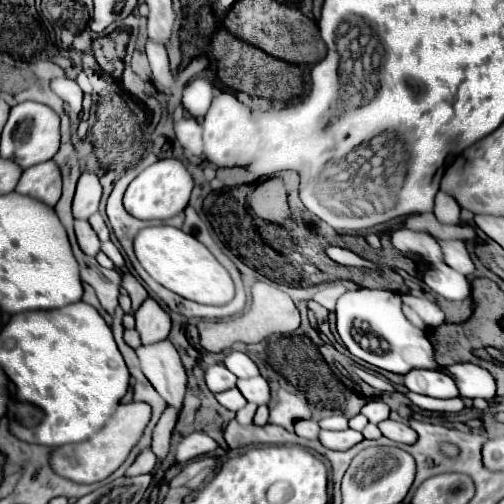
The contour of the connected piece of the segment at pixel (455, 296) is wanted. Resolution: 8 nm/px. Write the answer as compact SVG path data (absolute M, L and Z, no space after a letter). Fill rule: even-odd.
M446 264L428 268L424 272L424 282L432 292L436 292L448 300L464 300L470 296L470 282L466 280L466 276L458 274L456 270L452 270Z

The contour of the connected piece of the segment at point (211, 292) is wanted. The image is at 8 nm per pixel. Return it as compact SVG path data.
M150 226L138 232L134 240L134 252L144 270L168 290L180 294L186 300L210 306L228 304L234 298L234 282L228 270L214 258L214 254L198 242L192 234L186 234L174 226Z

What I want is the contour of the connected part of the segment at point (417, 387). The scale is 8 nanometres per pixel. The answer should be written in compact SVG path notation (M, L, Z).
M410 370L404 376L404 386L412 392L426 394L432 398L456 398L458 386L454 386L454 378L444 370Z

